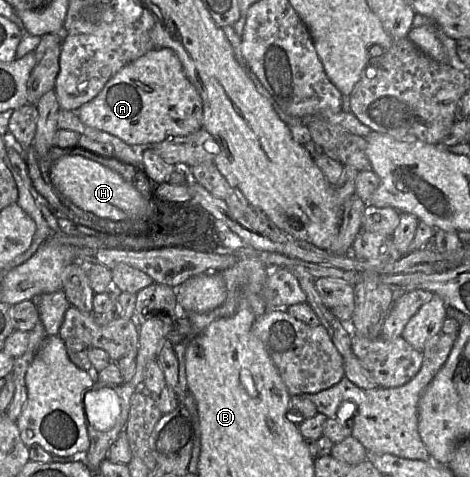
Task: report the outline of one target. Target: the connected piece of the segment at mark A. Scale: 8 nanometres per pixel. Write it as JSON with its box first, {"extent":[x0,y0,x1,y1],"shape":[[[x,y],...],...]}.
{"extent":[75,48,202,148],"shape":[[[154,48],[120,69],[90,102],[75,111],[80,121],[116,136],[132,148],[186,136],[202,129],[202,98],[170,48]]]}

